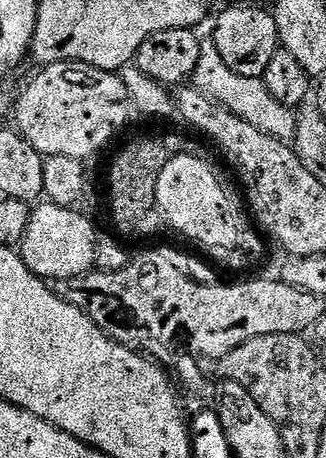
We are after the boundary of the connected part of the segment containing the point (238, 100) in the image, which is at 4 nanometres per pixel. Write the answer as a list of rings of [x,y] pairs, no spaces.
[[[214,41],[201,42],[201,57],[197,61],[193,86],[221,106],[227,107],[237,117],[249,121],[249,125],[278,139],[294,140],[296,112],[292,108],[281,105],[281,101],[277,101],[277,97],[273,97],[273,93],[269,93],[269,89],[263,84],[262,79],[241,77],[241,73],[233,73],[233,69],[229,69],[229,65],[225,65],[225,61],[221,61],[221,53],[217,53],[217,45]]]

